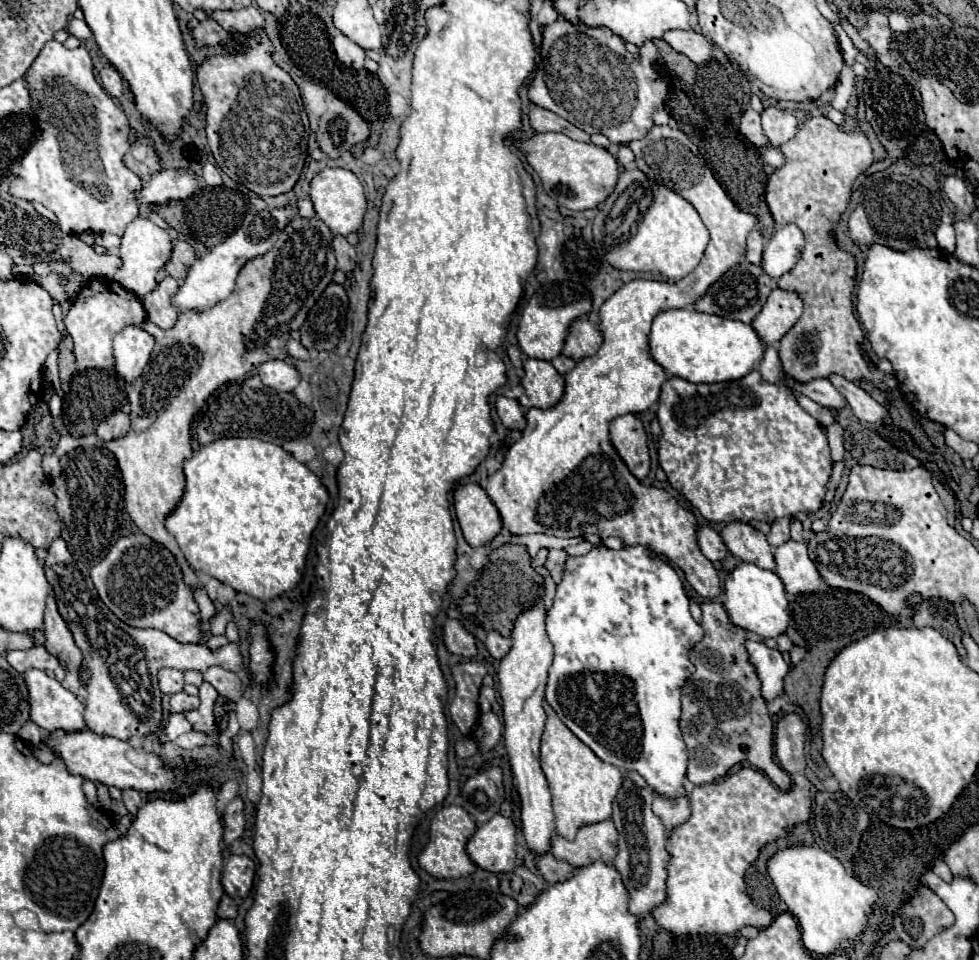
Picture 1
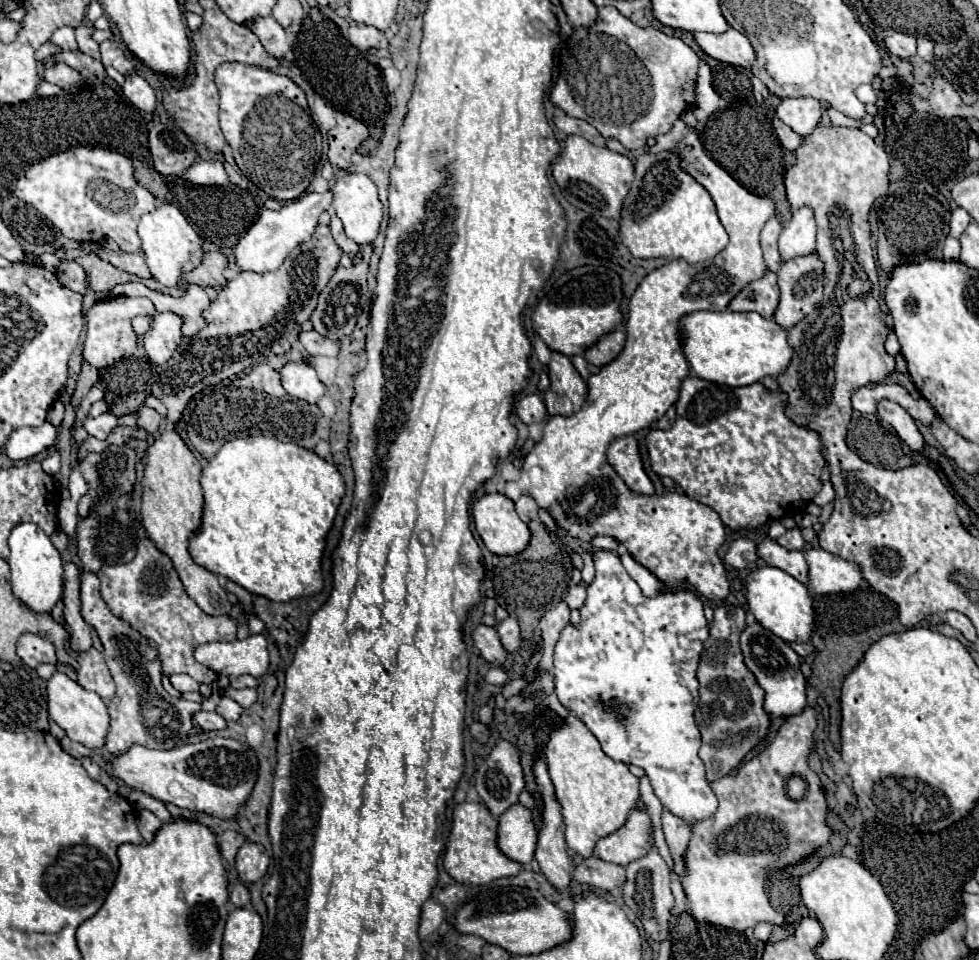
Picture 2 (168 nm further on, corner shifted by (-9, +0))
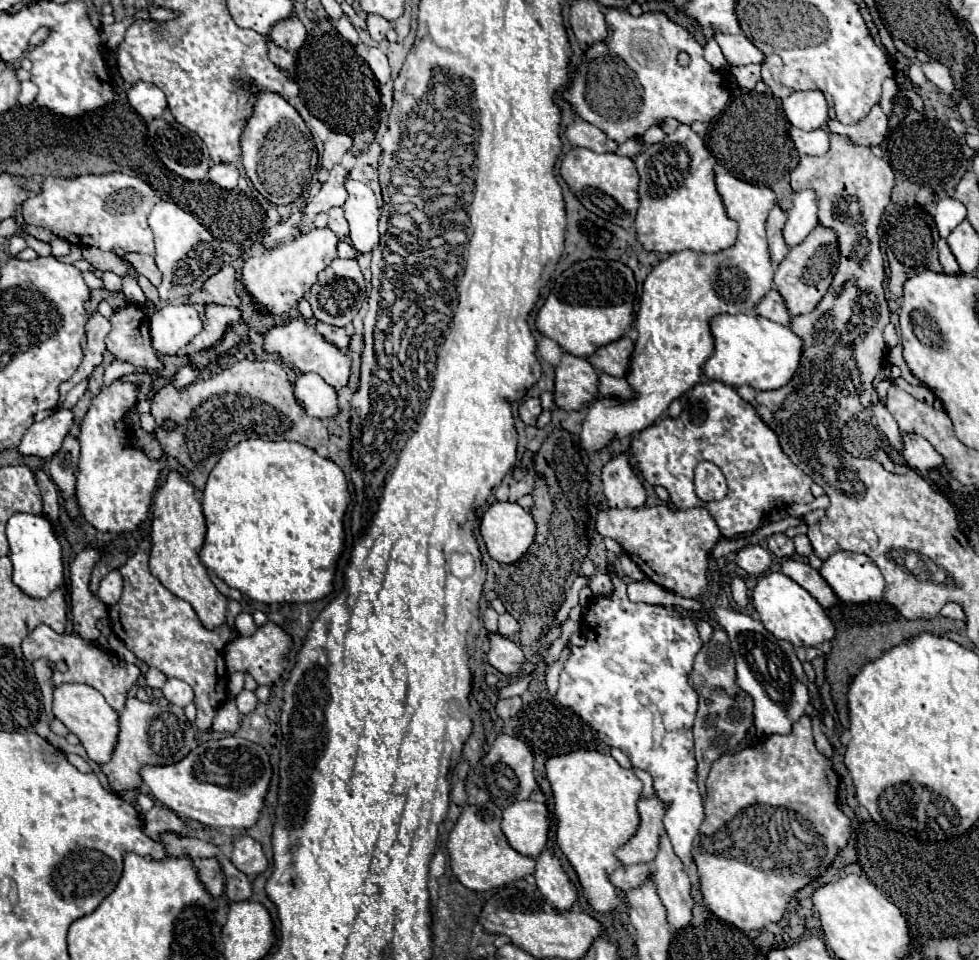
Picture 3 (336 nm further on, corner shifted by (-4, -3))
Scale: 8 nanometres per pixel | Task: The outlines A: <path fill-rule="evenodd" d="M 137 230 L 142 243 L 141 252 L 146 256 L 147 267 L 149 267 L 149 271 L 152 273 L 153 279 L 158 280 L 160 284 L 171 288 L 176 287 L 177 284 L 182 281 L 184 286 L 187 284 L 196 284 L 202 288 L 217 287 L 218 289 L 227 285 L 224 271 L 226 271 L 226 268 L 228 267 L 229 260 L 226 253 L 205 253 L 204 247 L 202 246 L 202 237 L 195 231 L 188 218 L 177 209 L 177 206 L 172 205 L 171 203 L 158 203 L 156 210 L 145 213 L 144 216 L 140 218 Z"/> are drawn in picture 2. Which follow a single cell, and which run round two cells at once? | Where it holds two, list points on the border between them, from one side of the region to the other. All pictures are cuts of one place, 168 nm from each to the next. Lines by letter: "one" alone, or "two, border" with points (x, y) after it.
A: two, border (205, 253), (200, 264), (186, 272), (180, 280)

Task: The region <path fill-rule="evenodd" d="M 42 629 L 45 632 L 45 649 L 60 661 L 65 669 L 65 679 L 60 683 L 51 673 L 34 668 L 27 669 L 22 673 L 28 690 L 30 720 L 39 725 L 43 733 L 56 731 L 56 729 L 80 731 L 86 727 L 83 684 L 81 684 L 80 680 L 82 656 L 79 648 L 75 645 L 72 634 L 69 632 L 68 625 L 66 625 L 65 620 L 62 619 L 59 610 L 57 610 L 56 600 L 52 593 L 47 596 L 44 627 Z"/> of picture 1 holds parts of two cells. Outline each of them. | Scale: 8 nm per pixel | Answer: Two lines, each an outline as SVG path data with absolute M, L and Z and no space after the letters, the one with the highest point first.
M52 593L47 596L42 629L45 632L45 649L56 657L65 669L65 679L61 681L61 686L77 698L83 699L83 684L80 680L82 656L69 632L68 625L57 610L56 600Z
M27 669L22 673L28 690L28 702L30 705L29 717L31 721L41 727L43 733L63 729L64 731L80 731L86 727L84 721L84 702L77 698L69 690L61 686L61 683L49 672L39 669Z

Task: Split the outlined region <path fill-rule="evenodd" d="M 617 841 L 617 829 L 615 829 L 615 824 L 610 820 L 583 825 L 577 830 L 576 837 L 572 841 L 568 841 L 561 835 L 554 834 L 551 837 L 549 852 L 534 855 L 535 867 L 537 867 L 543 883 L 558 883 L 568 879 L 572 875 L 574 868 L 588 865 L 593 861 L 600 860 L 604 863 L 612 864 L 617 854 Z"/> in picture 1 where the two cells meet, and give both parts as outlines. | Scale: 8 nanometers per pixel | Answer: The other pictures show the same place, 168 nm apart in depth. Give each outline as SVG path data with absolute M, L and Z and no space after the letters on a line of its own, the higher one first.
M606 820L583 825L577 830L576 837L572 841L554 834L551 837L549 852L555 859L565 861L573 868L598 860L612 864L617 854L617 841L615 824Z
M550 852L543 854L535 854L535 867L543 883L554 884L564 879L568 879L572 875L573 866L565 861L558 861Z

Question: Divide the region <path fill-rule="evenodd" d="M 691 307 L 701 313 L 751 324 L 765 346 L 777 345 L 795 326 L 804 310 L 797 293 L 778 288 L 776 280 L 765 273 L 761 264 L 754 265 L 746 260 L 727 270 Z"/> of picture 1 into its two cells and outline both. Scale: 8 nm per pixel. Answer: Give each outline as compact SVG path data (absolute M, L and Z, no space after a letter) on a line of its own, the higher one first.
M744 260L742 263L727 270L716 283L713 283L707 289L707 292L702 297L693 302L691 307L701 313L718 315L733 321L751 324L751 320L761 312L771 291L776 287L776 280L773 280L772 277L765 273L761 264L754 265L754 263Z
M776 287L761 312L751 320L751 325L765 346L777 345L801 318L803 310L797 293Z

